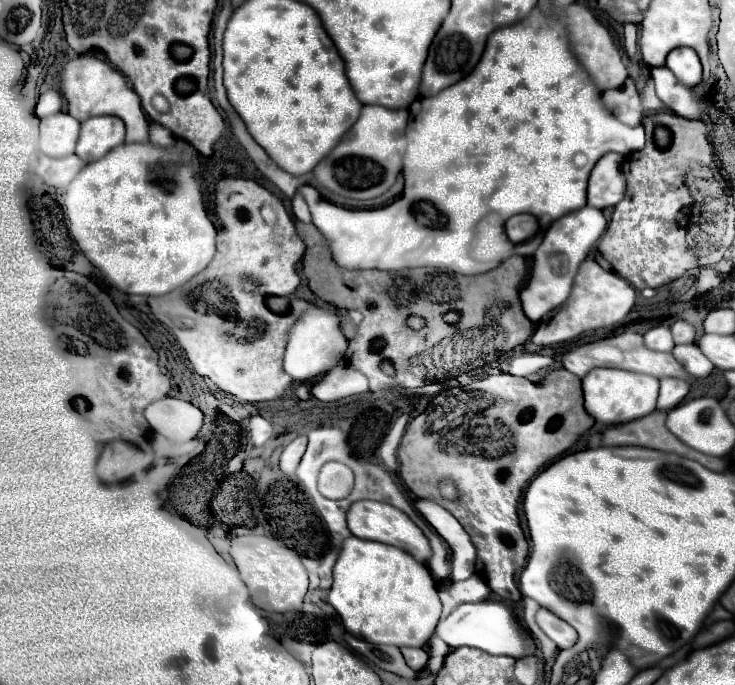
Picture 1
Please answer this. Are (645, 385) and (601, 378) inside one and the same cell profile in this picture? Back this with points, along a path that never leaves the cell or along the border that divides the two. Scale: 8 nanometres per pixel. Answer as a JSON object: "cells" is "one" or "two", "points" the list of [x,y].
{"cells":"one","points":[[623,383]]}

